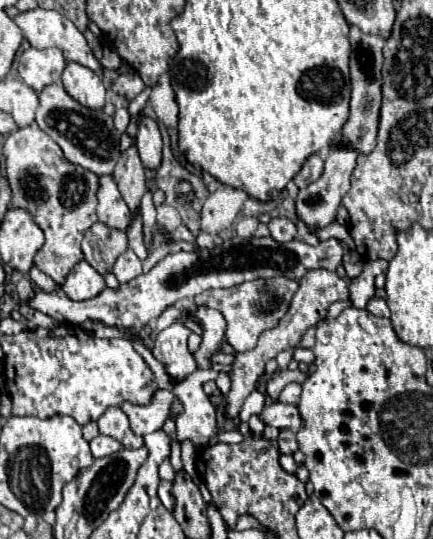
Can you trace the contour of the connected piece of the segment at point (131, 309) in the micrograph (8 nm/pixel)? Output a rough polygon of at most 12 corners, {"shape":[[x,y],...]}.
{"shape":[[235,236],[167,254],[147,274],[73,302],[27,304],[59,324],[141,330],[177,300],[277,274],[335,270],[335,238],[309,246]]}

